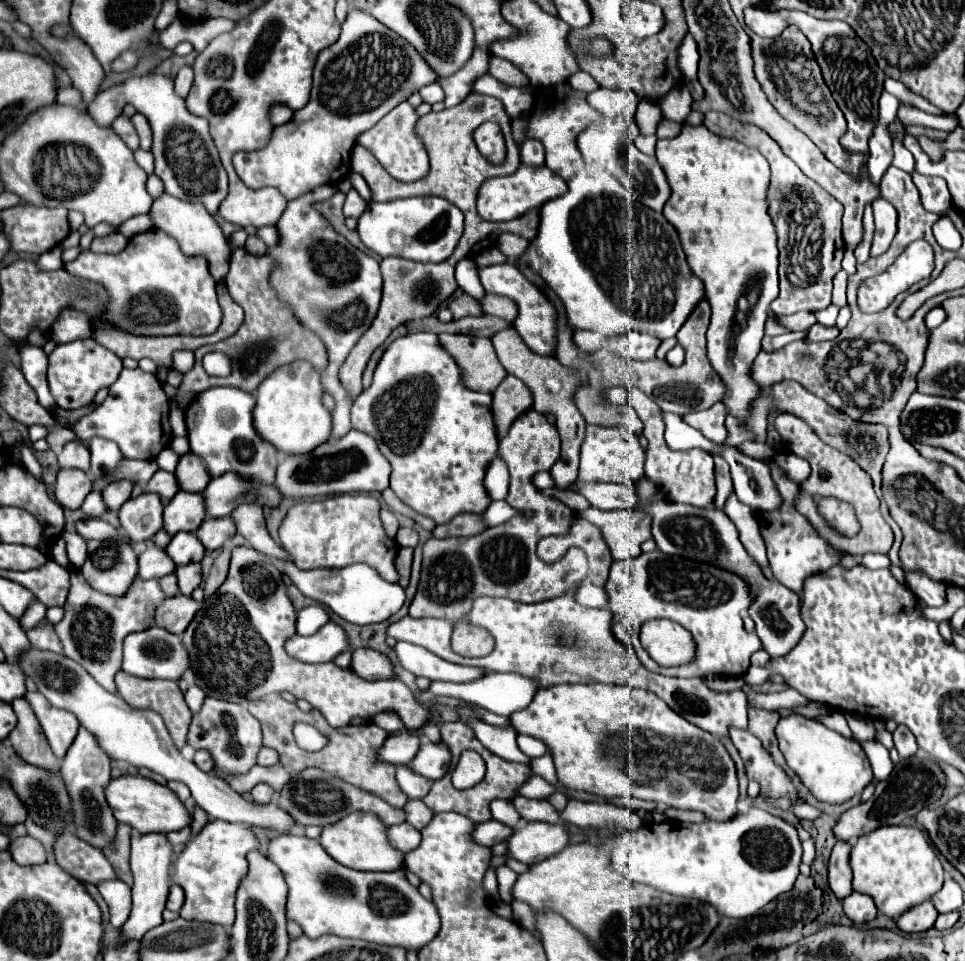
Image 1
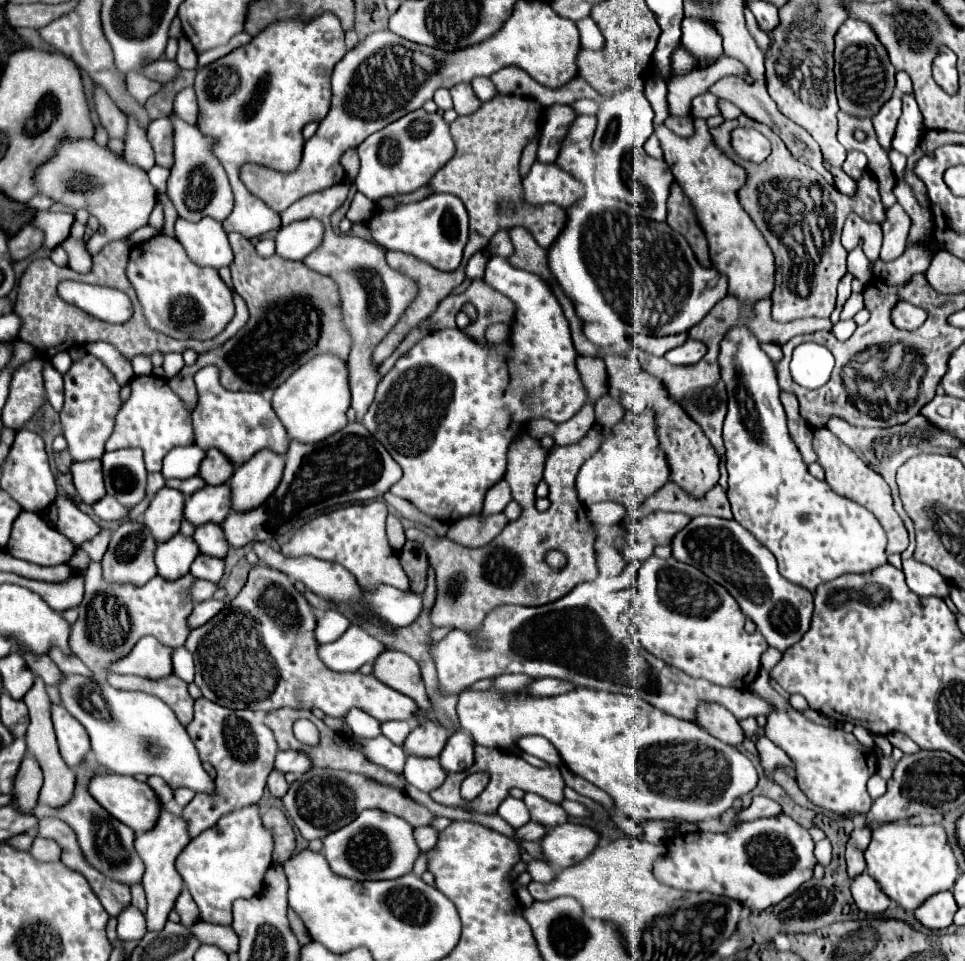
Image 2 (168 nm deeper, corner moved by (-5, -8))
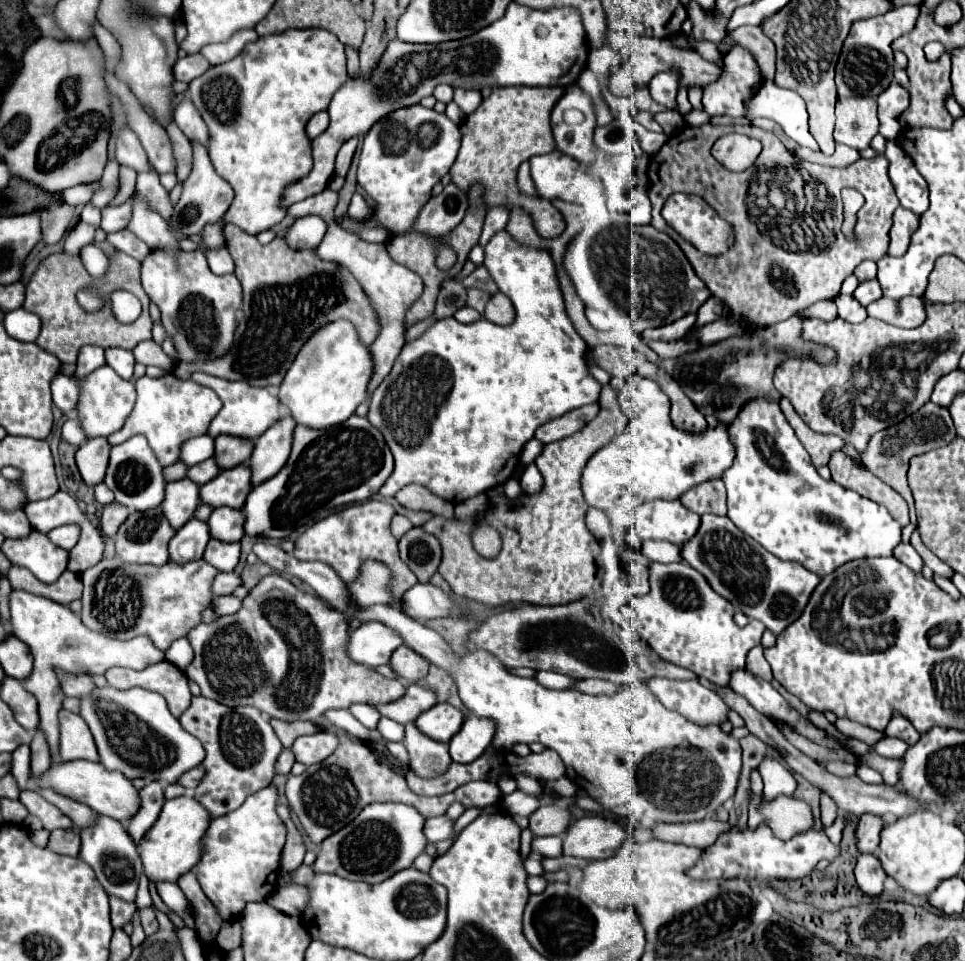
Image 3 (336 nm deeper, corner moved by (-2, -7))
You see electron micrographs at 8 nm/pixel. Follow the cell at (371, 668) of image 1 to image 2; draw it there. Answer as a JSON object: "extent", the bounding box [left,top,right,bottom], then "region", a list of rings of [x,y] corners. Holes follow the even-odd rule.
{"extent":[372,650,436,720],"region":[[[386,650],[384,654],[380,654],[374,660],[374,672],[372,674],[382,684],[410,696],[418,704],[418,708],[428,714],[430,720],[436,720],[432,704],[430,704],[430,700],[424,692],[424,682],[420,678],[420,668],[410,656],[406,656],[402,652],[396,652],[396,650]]]}

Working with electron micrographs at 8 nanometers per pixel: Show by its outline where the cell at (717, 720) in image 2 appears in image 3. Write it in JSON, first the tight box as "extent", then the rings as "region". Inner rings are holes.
{"extent":[645,677,727,725],"region":[[[653,677],[645,681],[645,687],[667,707],[673,709],[693,723],[709,725],[721,723],[727,719],[725,703],[717,699],[717,693],[703,687],[699,681],[677,681],[665,677]]]}

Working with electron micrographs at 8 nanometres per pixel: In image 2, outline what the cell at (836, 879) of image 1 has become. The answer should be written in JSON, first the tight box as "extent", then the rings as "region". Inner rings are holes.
{"extent":[846,828,870,880],"region":[[[856,828],[846,844],[846,866],[848,866],[846,870],[850,880],[854,880],[866,870],[864,850],[868,846],[868,840],[870,840],[870,828]]]}

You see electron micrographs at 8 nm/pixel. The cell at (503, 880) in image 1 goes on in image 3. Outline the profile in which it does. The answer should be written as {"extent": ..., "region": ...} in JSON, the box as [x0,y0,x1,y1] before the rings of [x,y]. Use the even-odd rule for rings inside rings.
{"extent":[525,851,543,875],"region":[[[531,851],[529,857],[525,859],[525,871],[527,871],[529,875],[543,875],[543,865],[541,865],[541,861],[543,861],[543,855]]]}

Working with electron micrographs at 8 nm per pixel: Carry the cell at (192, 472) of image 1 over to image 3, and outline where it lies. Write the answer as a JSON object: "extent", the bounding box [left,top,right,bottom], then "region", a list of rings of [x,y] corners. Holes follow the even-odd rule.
{"extent":[215,435,255,469],"region":[[[219,435],[215,439],[215,459],[221,469],[237,467],[251,459],[255,443],[251,439],[239,439],[233,435]]]}

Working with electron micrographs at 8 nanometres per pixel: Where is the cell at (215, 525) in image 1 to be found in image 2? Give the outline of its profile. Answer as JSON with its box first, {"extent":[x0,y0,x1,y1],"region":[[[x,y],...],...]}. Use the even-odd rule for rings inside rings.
{"extent":[222,422,402,548],"region":[[[352,422],[320,444],[292,442],[286,454],[284,478],[276,492],[260,508],[256,508],[256,512],[228,514],[222,522],[222,532],[226,542],[234,548],[258,540],[270,540],[286,534],[290,526],[318,516],[318,506],[320,512],[328,512],[336,504],[380,498],[400,478],[402,468],[392,460],[386,448],[362,424]]]}

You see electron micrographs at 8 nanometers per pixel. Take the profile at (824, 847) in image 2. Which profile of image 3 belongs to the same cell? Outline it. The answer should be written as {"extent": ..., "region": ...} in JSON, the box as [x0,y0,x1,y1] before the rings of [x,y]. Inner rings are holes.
{"extent":[825,815,845,843],"region":[[[839,815],[839,817],[833,821],[833,825],[829,825],[829,827],[825,829],[825,833],[829,835],[829,839],[833,839],[833,843],[839,843],[839,841],[841,841],[843,827],[845,827],[845,819],[843,819],[843,815]]]}

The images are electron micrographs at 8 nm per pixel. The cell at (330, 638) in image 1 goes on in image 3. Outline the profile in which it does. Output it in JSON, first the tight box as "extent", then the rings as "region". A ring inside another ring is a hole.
{"extent":[349,621,403,667],"region":[[[367,621],[359,629],[351,631],[349,657],[357,663],[379,667],[379,665],[387,665],[391,653],[401,645],[403,639],[395,629],[379,621]]]}

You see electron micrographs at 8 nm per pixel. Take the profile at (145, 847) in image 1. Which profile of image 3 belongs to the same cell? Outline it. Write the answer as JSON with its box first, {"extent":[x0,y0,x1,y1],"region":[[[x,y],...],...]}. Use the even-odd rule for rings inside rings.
{"extent":[139,795,211,883],"region":[[[183,795],[177,799],[165,801],[157,823],[153,825],[153,829],[145,835],[145,839],[139,845],[139,855],[141,855],[149,881],[153,883],[161,879],[177,881],[185,871],[191,871],[201,859],[203,837],[209,829],[209,823],[211,823],[209,811],[195,797]]]}

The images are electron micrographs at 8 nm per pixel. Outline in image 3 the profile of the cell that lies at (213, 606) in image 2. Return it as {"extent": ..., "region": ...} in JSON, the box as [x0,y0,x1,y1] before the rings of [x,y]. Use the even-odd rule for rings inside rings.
{"extent":[213,595,241,615],"region":[[[223,595],[223,597],[215,597],[213,599],[213,607],[219,615],[231,615],[235,611],[241,609],[241,599],[237,599],[235,595]]]}

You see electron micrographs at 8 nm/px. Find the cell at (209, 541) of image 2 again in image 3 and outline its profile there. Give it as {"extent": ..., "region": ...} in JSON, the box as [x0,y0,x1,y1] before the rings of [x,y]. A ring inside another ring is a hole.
{"extent":[209,507,245,541],"region":[[[217,507],[209,517],[211,537],[225,539],[225,541],[241,541],[245,535],[245,511],[243,509],[231,509],[231,507]]]}

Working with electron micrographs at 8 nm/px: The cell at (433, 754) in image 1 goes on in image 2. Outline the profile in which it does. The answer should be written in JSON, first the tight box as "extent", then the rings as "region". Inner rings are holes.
{"extent":[438,732,472,774],"region":[[[456,732],[448,738],[444,750],[440,752],[438,760],[440,760],[440,766],[448,772],[448,774],[454,774],[454,772],[462,772],[462,770],[468,770],[472,766],[472,736],[464,734],[464,732]]]}

